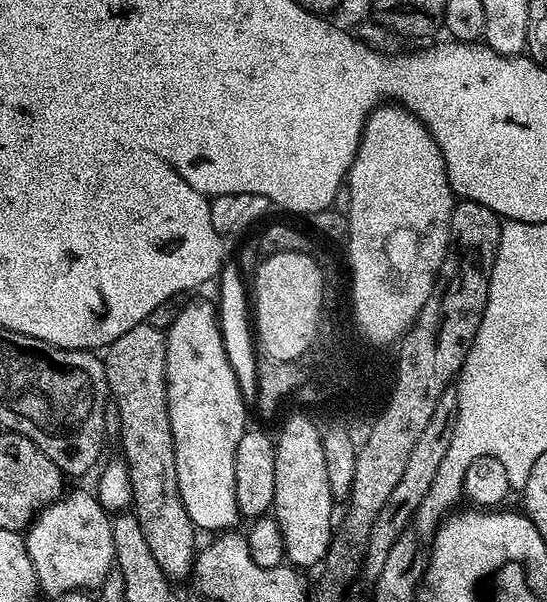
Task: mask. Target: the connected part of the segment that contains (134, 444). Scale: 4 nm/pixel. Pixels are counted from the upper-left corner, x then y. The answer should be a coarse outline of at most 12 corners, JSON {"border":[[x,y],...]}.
{"border":[[165,333],[108,345],[132,512],[170,581],[192,574],[167,399]]}

